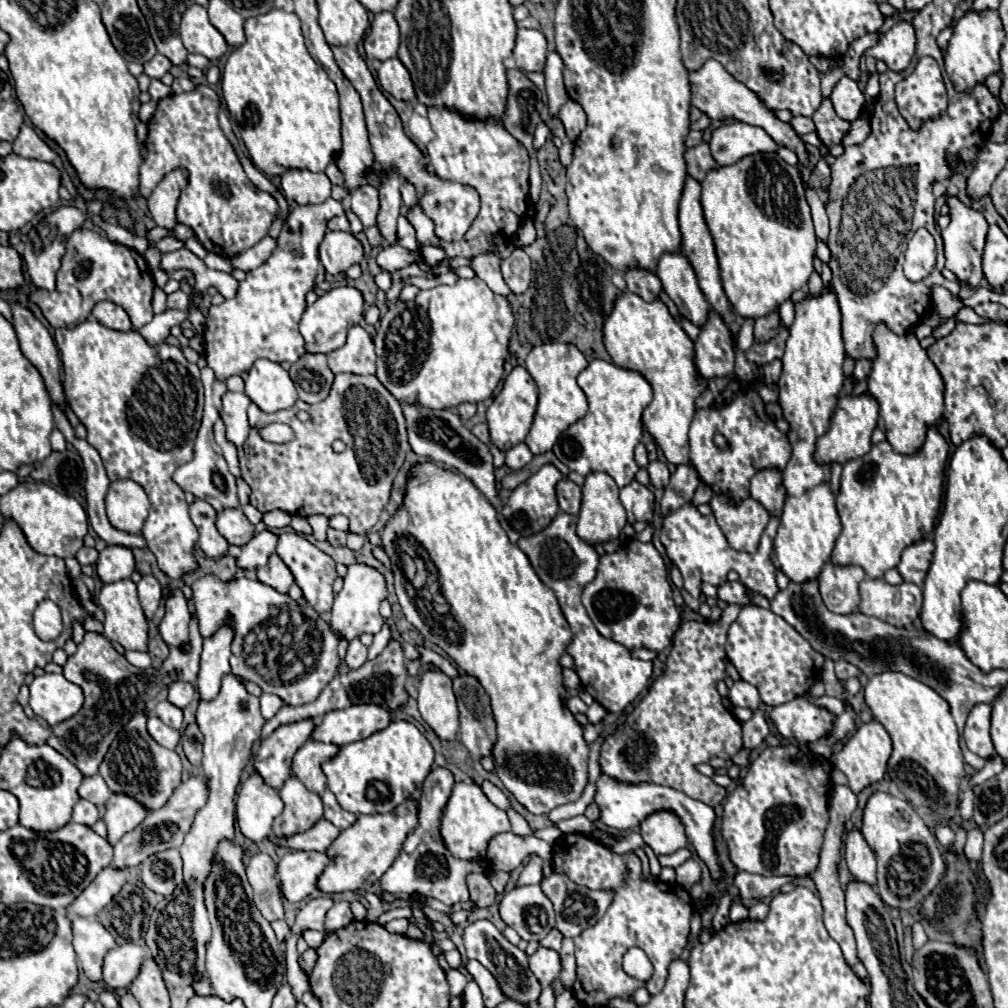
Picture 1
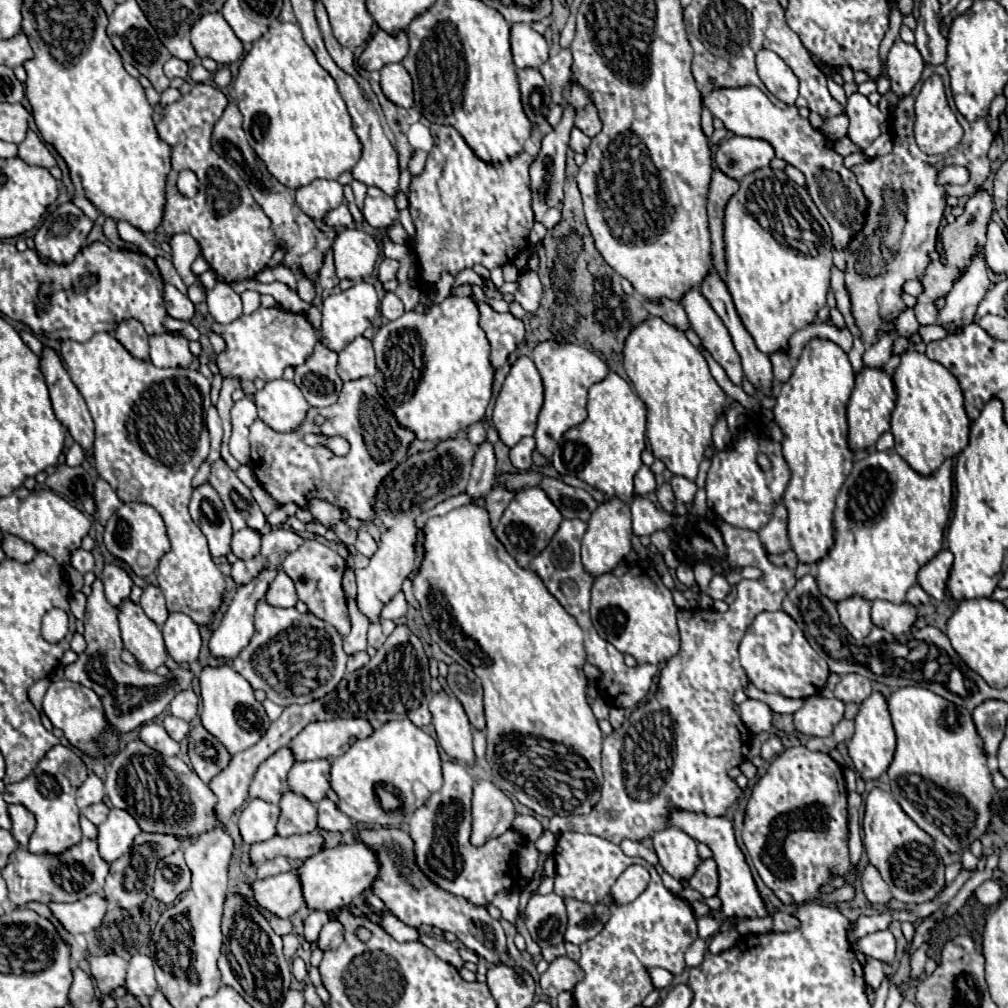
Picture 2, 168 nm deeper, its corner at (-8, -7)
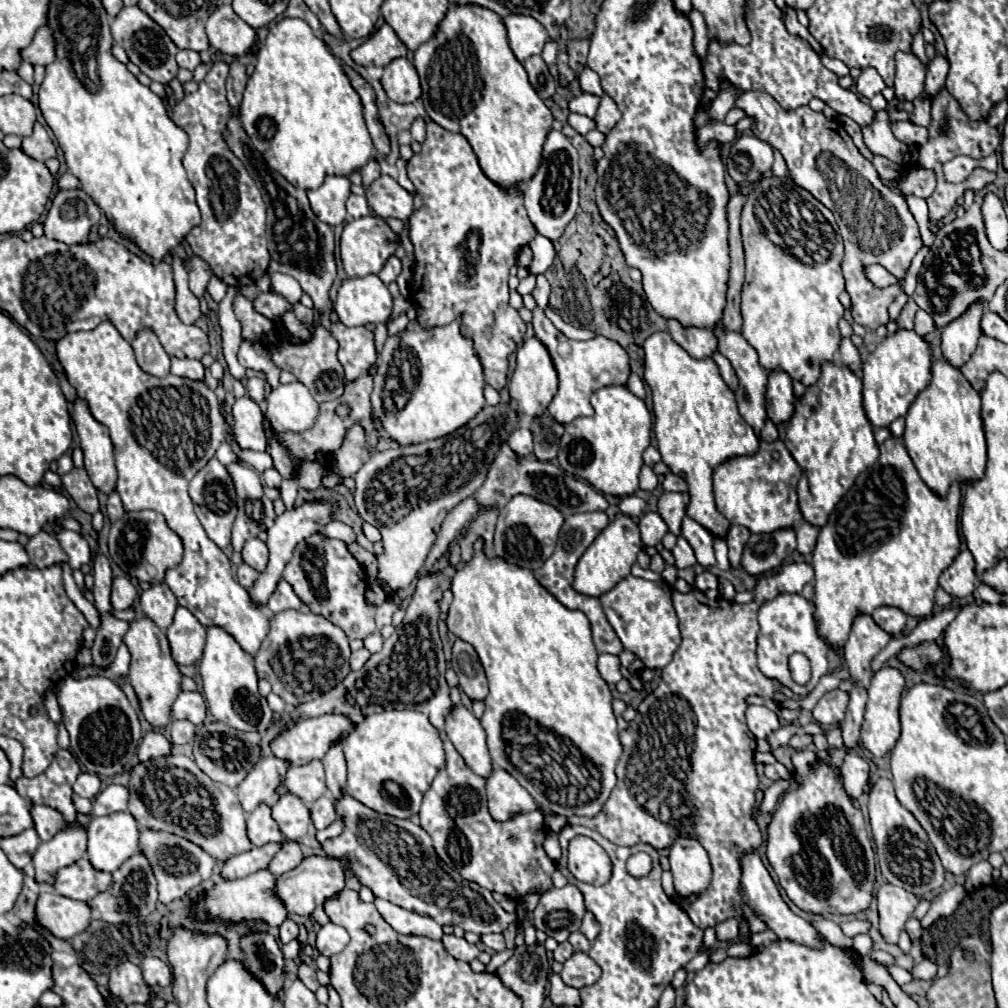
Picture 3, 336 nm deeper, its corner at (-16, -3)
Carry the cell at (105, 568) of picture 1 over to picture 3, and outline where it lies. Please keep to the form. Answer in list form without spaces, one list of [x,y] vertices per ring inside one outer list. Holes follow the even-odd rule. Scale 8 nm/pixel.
[[[116,577],[114,583],[112,583],[112,595],[110,595],[110,601],[112,601],[112,607],[122,611],[122,609],[130,609],[132,603],[136,599],[136,589],[134,585],[130,583],[130,579],[126,577]]]

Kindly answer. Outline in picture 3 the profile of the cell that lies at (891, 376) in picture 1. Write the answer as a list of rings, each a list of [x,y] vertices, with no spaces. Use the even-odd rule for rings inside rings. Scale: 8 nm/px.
[[[934,361],[930,385],[916,397],[906,413],[904,447],[912,455],[924,483],[938,495],[946,497],[952,483],[968,483],[984,477],[986,441],[980,419],[980,395],[962,375],[946,361]]]

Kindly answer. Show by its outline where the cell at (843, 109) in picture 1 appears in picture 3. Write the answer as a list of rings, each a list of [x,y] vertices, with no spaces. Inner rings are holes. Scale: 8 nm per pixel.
[[[878,111],[870,127],[862,129],[864,143],[874,155],[882,155],[894,163],[900,163],[902,155],[908,151],[908,145],[898,141],[890,129],[890,119],[886,111]]]

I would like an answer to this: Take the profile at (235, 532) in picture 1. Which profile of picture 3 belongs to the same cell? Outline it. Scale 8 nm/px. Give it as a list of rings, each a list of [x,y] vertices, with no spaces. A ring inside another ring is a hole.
[[[248,539],[248,543],[244,543],[244,549],[242,549],[242,559],[244,559],[244,563],[248,563],[258,573],[264,571],[266,565],[268,565],[266,543],[260,541],[260,539]]]

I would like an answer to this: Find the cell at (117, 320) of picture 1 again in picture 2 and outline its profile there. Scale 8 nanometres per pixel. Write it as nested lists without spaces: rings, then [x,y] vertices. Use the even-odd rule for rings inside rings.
[[[136,319],[120,321],[114,337],[138,359],[148,359],[148,333],[144,331],[142,323]]]

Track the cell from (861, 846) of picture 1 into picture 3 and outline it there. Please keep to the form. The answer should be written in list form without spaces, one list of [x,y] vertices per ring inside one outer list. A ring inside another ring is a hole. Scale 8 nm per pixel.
[[[884,885],[878,889],[878,915],[880,915],[880,935],[886,943],[898,943],[906,919],[914,913],[920,897],[904,891],[902,887]]]

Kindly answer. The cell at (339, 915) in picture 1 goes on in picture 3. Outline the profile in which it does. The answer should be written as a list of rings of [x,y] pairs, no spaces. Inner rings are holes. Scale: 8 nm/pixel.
[[[328,923],[316,935],[316,949],[322,955],[330,957],[334,953],[340,953],[348,945],[348,939],[350,939],[350,935],[348,935],[348,931],[344,931],[344,927],[340,927],[336,923]]]

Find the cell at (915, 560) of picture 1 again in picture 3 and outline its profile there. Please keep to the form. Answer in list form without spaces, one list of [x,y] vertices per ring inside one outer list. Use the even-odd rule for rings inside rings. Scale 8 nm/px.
[[[962,549],[954,563],[940,575],[940,587],[954,599],[968,599],[976,589],[976,561],[968,549]]]

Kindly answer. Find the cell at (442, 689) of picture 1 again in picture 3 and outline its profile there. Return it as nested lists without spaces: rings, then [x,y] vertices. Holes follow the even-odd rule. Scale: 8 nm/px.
[[[456,705],[448,713],[444,729],[456,751],[466,761],[468,769],[472,769],[476,775],[484,779],[490,777],[492,761],[486,749],[486,735],[474,713],[464,705]]]

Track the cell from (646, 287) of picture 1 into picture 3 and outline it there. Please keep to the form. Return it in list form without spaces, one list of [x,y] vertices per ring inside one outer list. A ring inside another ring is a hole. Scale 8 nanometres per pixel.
[[[668,319],[668,333],[670,337],[688,351],[690,357],[694,359],[706,359],[712,357],[718,351],[718,339],[714,335],[714,331],[710,329],[684,329],[678,321]]]

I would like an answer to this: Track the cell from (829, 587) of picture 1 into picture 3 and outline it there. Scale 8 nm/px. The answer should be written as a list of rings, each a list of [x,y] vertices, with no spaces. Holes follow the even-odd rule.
[[[858,615],[854,619],[850,637],[844,645],[844,665],[848,667],[854,685],[868,689],[874,675],[870,663],[888,641],[890,635],[882,631],[870,615]]]

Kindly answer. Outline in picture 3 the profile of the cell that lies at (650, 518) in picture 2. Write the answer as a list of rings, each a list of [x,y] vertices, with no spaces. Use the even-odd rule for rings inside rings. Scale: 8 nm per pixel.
[[[644,513],[640,517],[640,535],[642,535],[642,543],[646,547],[654,547],[656,543],[662,541],[664,533],[668,531],[668,525],[664,523],[664,519],[660,519],[658,513]]]

